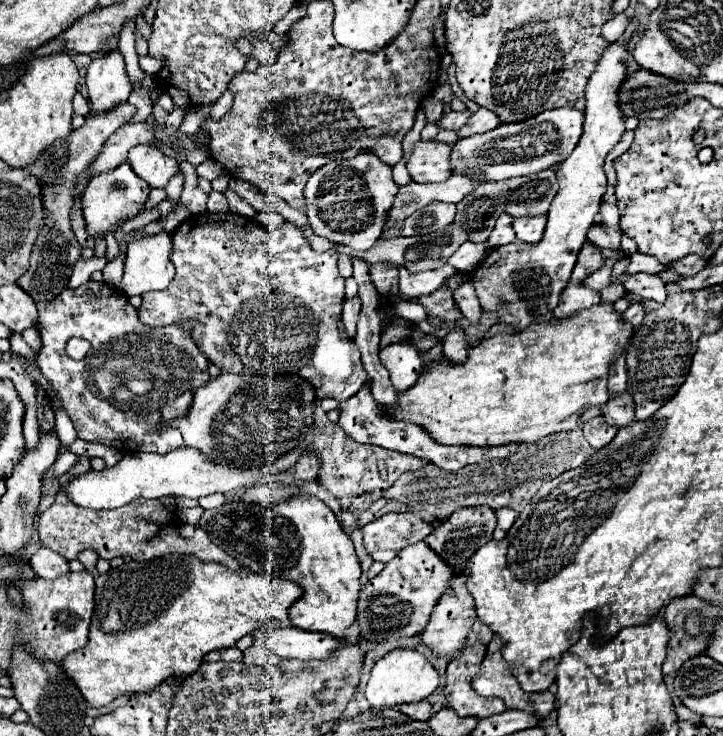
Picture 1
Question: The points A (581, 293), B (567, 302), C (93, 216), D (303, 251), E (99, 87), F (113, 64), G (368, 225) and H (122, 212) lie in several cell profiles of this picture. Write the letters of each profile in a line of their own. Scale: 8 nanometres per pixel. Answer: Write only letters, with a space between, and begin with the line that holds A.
A B
C H
D
E F
G

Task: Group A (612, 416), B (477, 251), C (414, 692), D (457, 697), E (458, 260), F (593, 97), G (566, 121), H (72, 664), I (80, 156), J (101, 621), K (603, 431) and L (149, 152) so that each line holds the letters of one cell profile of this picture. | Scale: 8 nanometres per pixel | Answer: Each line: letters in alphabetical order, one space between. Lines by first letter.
A
B E
C
D
F
G
H J
I
K
L

